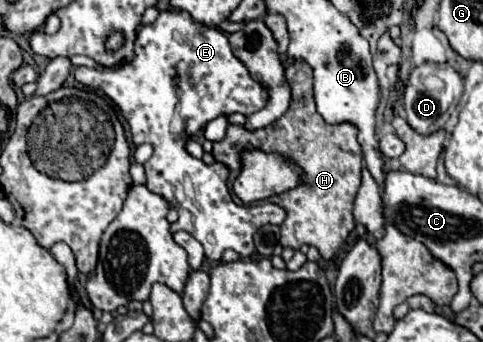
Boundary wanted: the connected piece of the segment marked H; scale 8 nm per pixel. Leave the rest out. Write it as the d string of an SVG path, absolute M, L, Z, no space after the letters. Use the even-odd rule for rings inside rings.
M296 59L286 69L286 81L290 85L292 103L288 111L264 129L249 131L242 125L230 125L226 137L214 143L214 161L224 163L229 169L228 189L237 205L244 203L233 193L232 187L241 171L239 153L244 149L258 149L266 153L280 153L294 165L302 169L300 185L284 191L282 195L270 197L270 202L278 203L286 209L286 221L280 228L279 243L298 251L302 245L312 245L320 251L324 261L332 260L343 247L352 229L356 227L352 205L361 184L362 149L356 141L358 129L352 123L328 125L314 107L314 97L310 91L312 71L304 59Z

